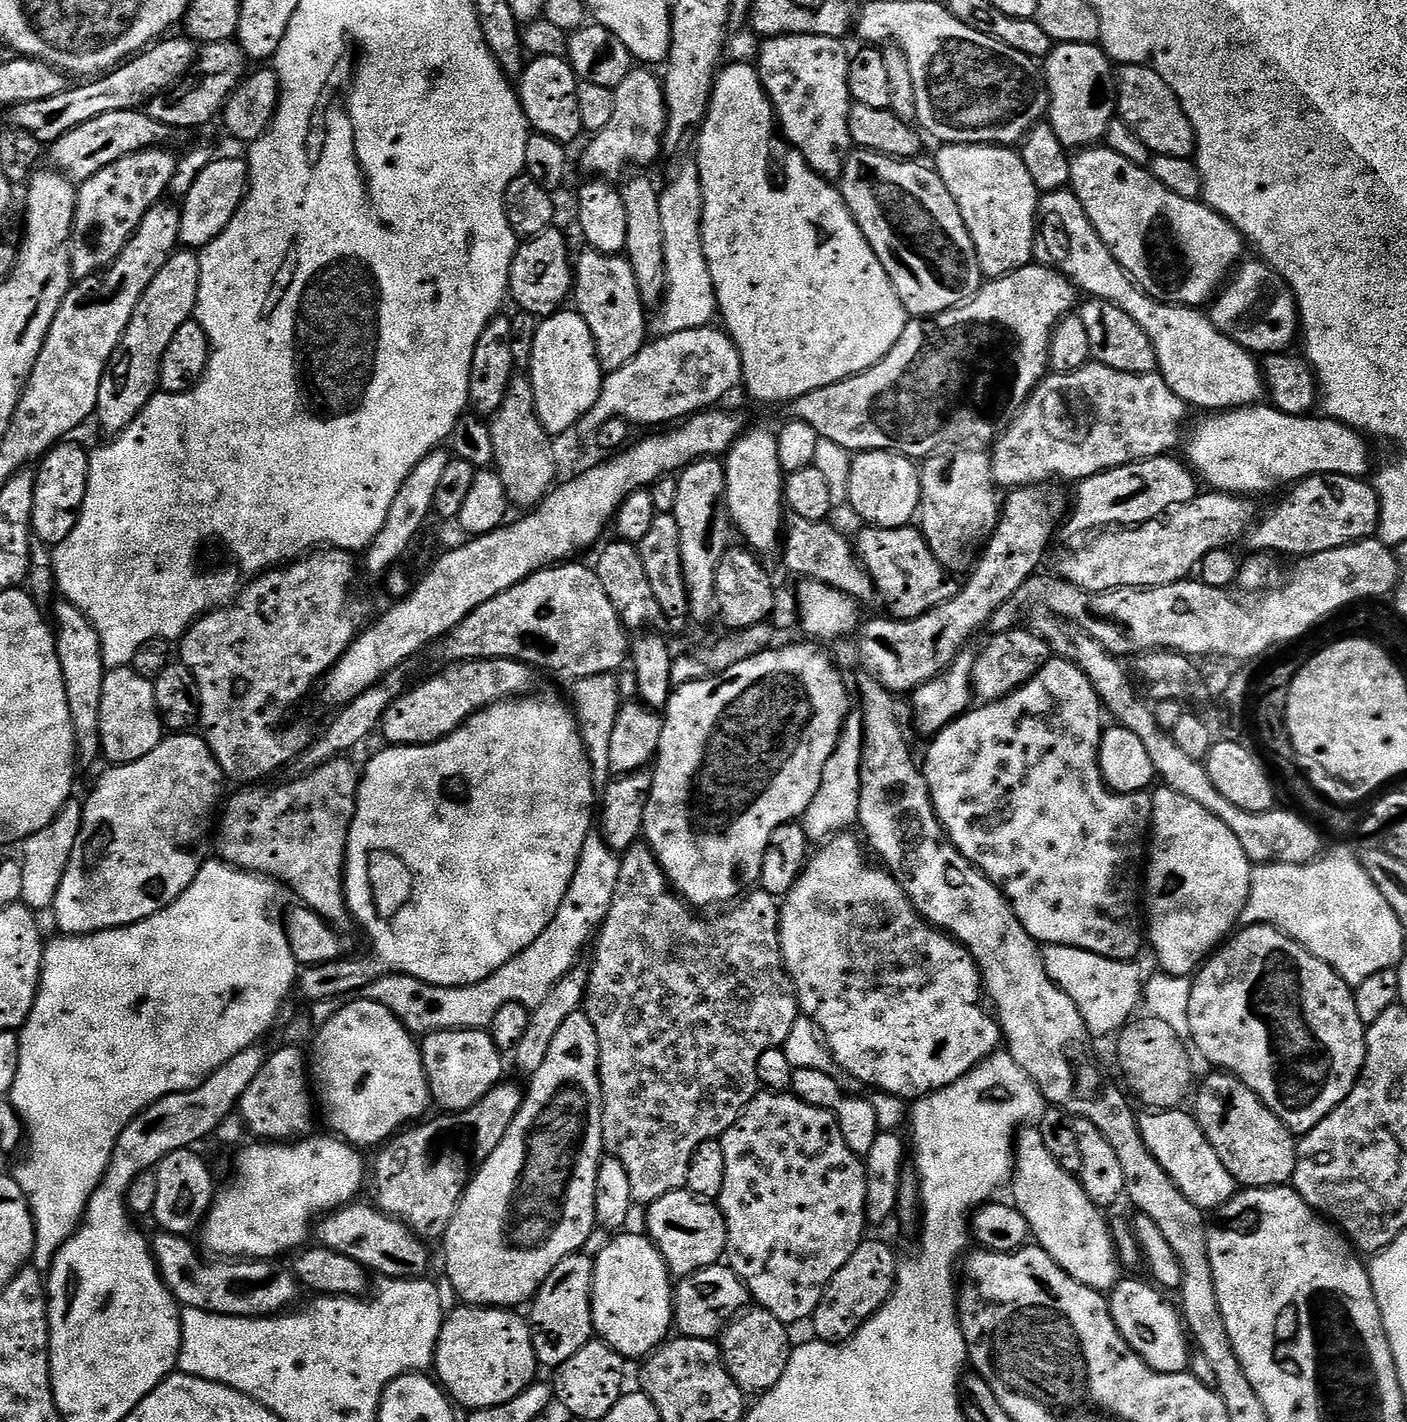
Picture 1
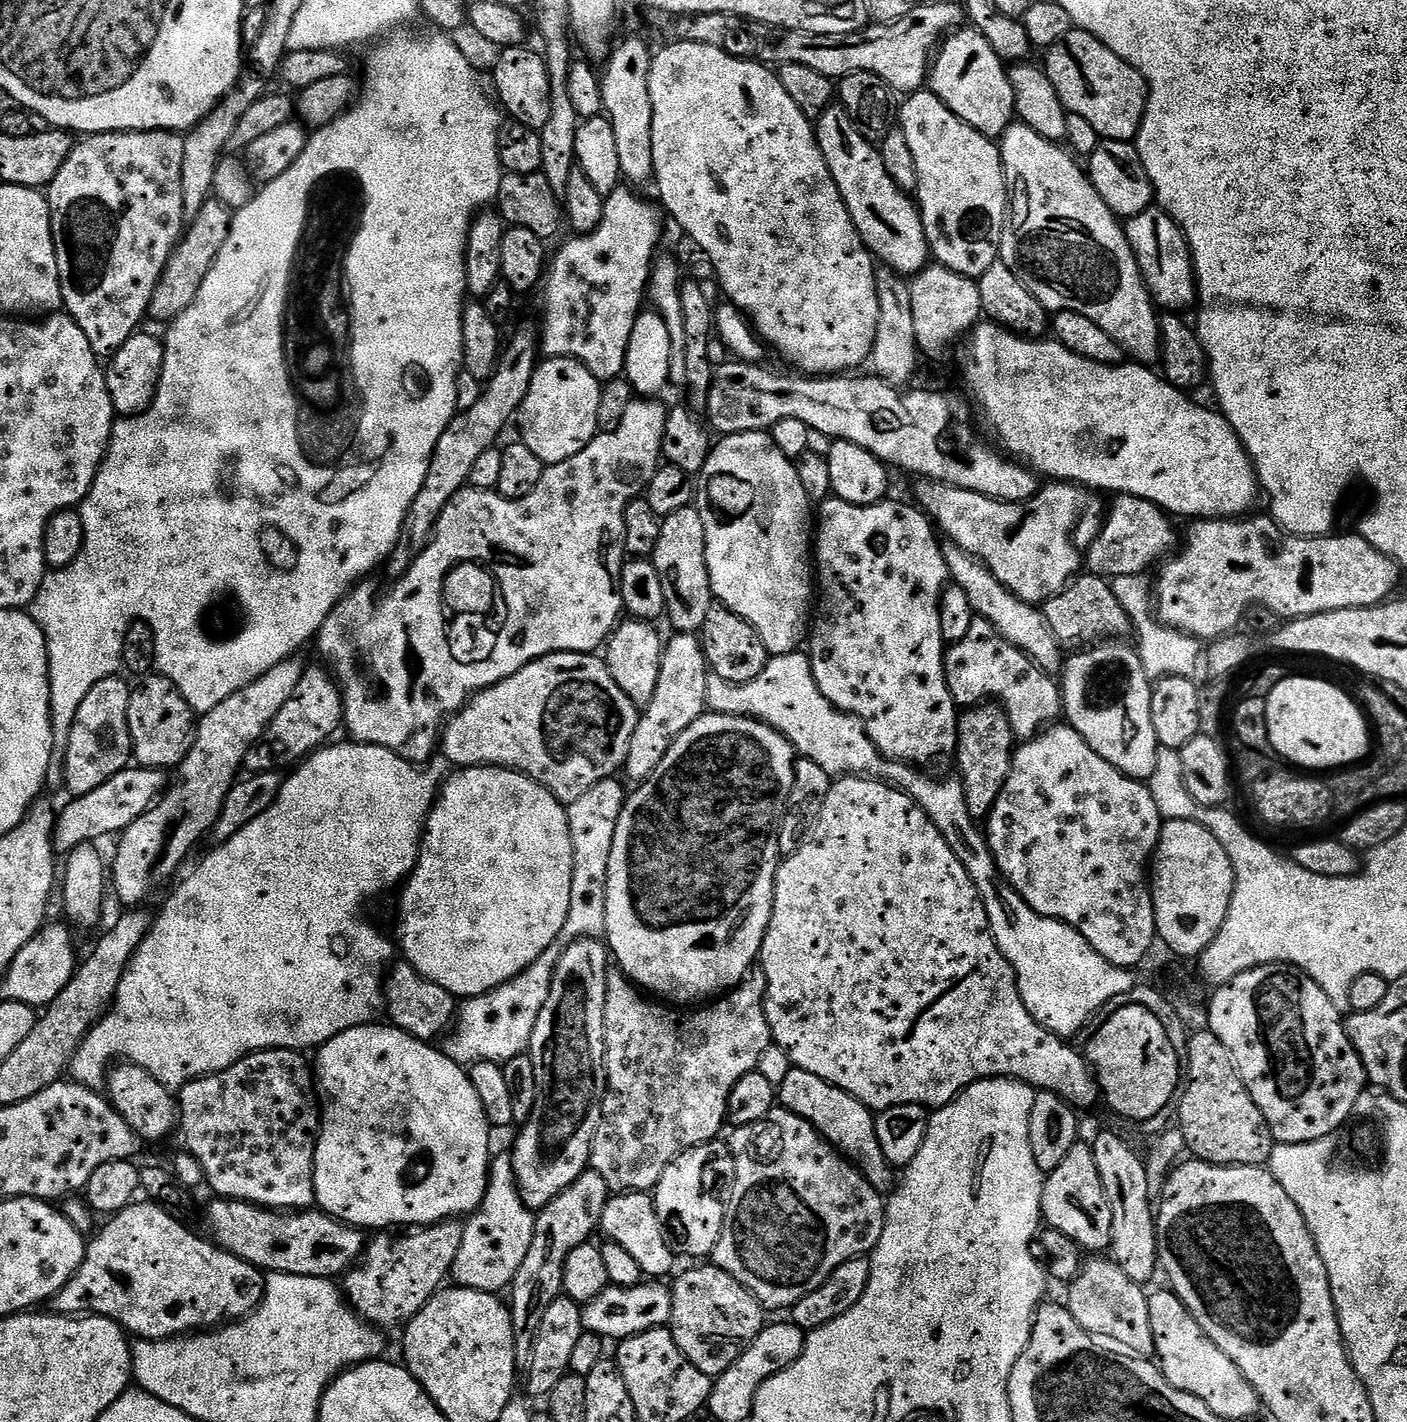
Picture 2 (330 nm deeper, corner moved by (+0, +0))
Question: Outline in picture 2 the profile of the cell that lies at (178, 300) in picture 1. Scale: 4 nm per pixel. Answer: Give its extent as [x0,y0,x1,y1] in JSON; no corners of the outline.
[148,198,233,322]

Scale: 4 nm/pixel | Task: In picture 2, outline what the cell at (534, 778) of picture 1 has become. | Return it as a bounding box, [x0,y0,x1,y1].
[396,768,574,998]

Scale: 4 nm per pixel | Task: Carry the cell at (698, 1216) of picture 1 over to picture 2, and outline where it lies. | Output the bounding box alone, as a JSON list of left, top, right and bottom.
[599,1192,678,1278]

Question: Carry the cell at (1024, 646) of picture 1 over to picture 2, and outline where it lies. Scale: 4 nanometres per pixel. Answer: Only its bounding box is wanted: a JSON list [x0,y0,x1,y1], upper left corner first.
[956,702,1016,820]

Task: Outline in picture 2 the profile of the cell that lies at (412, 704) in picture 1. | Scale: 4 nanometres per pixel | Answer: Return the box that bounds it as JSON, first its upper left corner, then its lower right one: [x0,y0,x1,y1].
[442,652,638,806]

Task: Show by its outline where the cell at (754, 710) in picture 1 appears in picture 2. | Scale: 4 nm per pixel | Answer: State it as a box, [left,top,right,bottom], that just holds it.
[606,712,798,1006]

